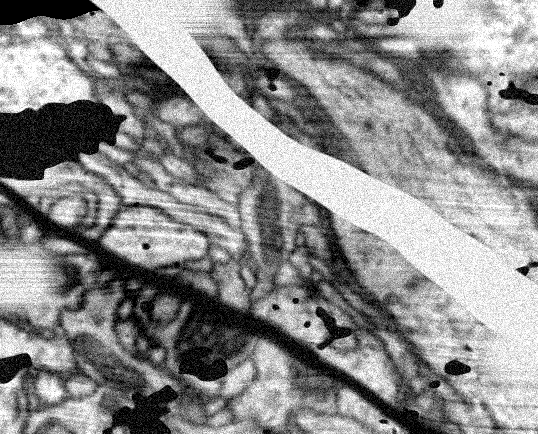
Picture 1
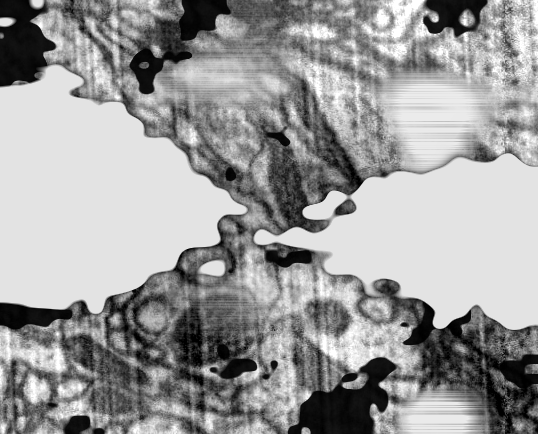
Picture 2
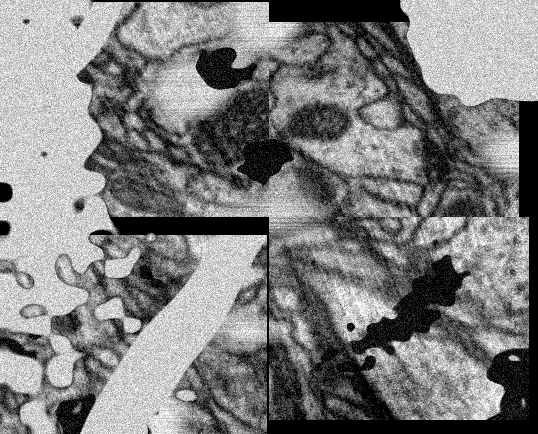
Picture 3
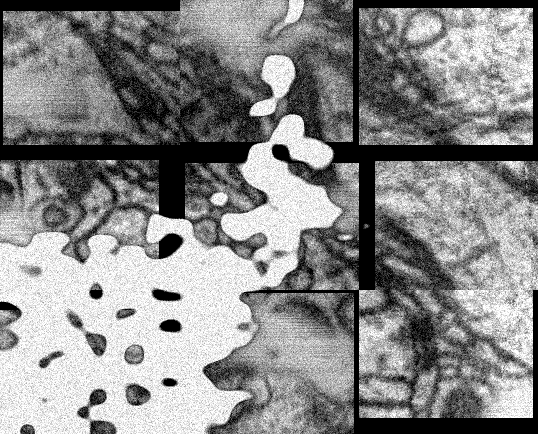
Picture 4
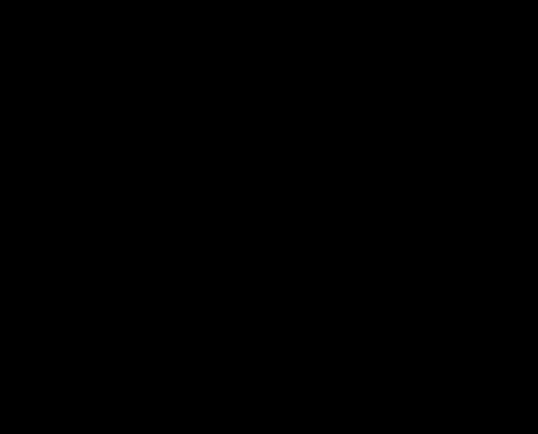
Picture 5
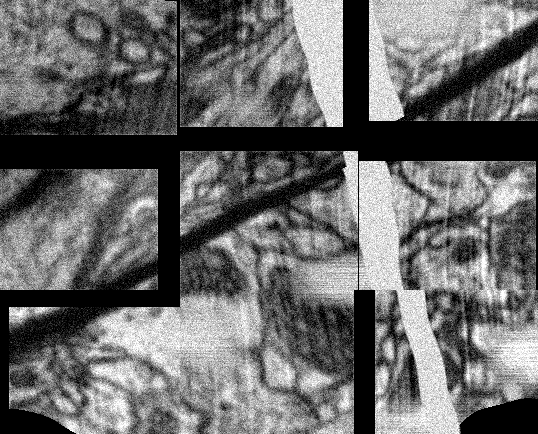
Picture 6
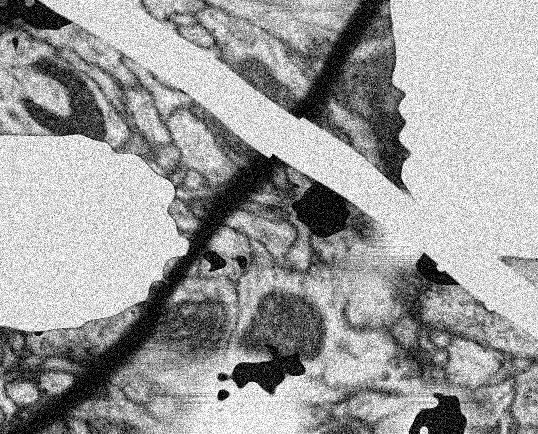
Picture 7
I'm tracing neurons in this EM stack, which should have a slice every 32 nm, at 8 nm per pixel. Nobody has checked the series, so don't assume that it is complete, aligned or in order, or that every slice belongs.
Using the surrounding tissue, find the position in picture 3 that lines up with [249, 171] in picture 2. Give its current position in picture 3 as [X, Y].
[259, 426]

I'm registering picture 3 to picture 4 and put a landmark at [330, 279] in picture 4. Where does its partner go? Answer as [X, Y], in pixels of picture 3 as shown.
[350, 72]

